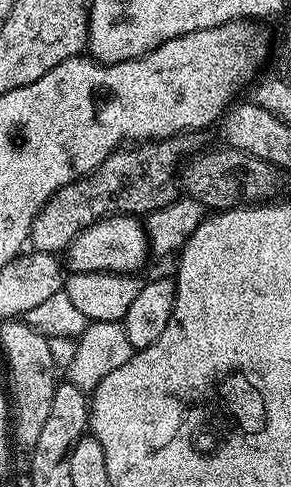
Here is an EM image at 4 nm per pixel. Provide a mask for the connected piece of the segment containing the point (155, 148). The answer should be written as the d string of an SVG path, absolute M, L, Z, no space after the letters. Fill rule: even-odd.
M181 133L171 139L125 145L106 157L91 175L58 189L58 193L46 201L38 217L34 217L34 225L28 234L31 250L64 253L78 233L107 215L147 217L170 205L178 197L178 168L185 157L193 154L192 139L191 134Z

